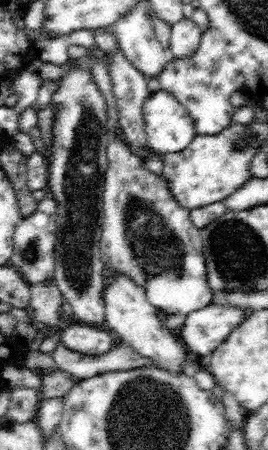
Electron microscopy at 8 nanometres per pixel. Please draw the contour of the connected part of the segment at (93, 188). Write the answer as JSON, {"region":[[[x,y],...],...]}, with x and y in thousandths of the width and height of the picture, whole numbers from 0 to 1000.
{"region":[[[254,129],[250,138],[250,164],[220,178],[205,178],[213,184],[213,200],[198,200],[190,209],[187,236],[198,238],[198,280],[190,280],[190,324],[175,324],[175,331],[164,336],[183,336],[183,347],[168,351],[168,364],[175,364],[175,416],[183,416],[183,429],[190,438],[205,442],[213,451],[213,480],[209,480],[209,538],[205,538],[205,618],[201,627],[216,638],[216,644],[235,651],[235,660],[250,664],[257,678],[269,682],[269,704],[280,716],[291,720],[317,720],[336,724],[362,724],[369,729],[396,729],[388,720],[388,700],[392,700],[392,642],[407,640],[407,620],[399,620],[399,589],[392,584],[392,571],[377,560],[377,522],[381,522],[381,491],[384,491],[384,467],[381,467],[381,436],[388,420],[388,400],[392,384],[403,380],[407,353],[399,347],[399,327],[407,313],[414,311],[414,289],[399,276],[399,220],[388,216],[388,209],[347,187],[347,158],[302,156],[287,147],[265,142],[269,131],[287,129]]]}

